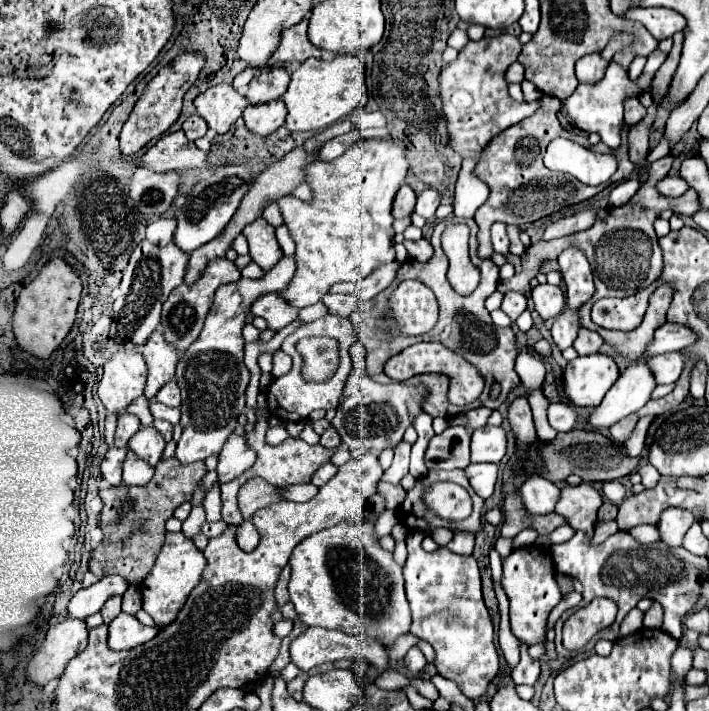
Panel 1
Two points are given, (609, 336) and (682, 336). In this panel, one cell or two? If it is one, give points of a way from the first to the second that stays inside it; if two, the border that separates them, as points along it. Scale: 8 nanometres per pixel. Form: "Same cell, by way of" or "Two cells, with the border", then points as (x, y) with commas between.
Two cells, with the border (643, 360), (642, 355), (644, 354), (645, 348), (649, 345), (649, 342), (652, 342), (654, 331), (659, 326), (666, 324), (666, 322)

